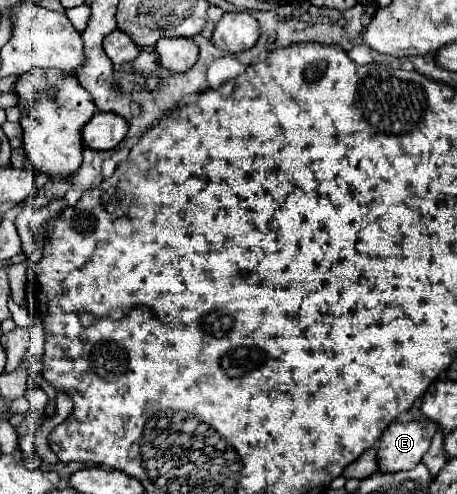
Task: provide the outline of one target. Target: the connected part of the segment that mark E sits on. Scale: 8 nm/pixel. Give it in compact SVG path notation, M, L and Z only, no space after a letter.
M426 418L392 422L378 442L378 470L400 472L416 466L430 448L436 430L438 426Z

